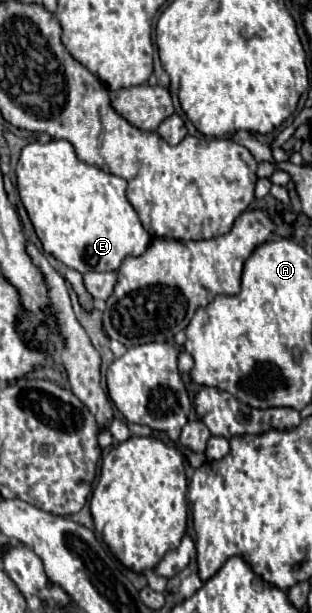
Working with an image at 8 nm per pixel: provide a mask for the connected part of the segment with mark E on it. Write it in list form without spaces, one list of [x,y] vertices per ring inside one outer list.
[[[68,141],[30,143],[22,149],[18,165],[18,191],[44,253],[70,269],[116,271],[124,257],[138,257],[150,245],[134,207],[126,199],[126,179],[106,173],[76,157]]]

